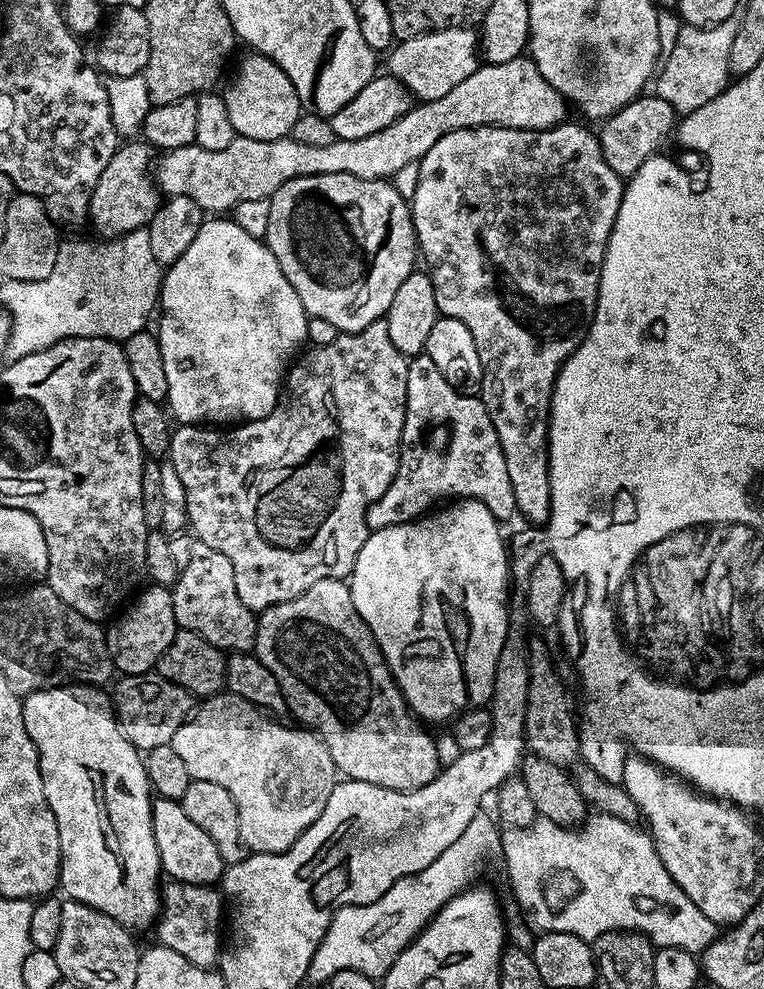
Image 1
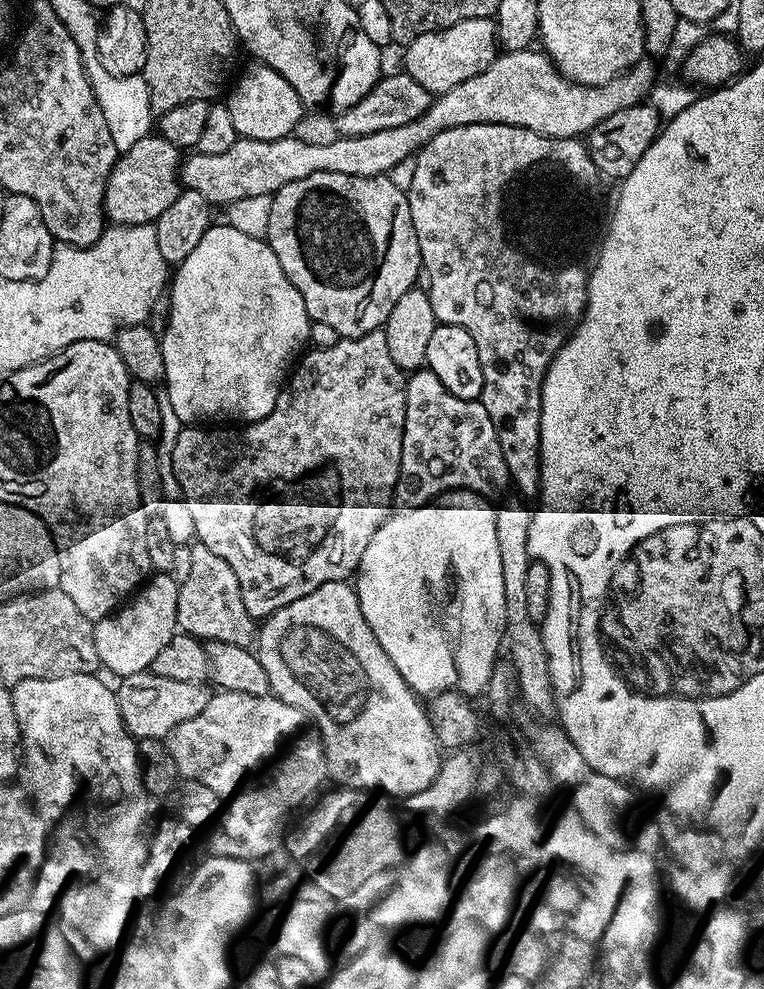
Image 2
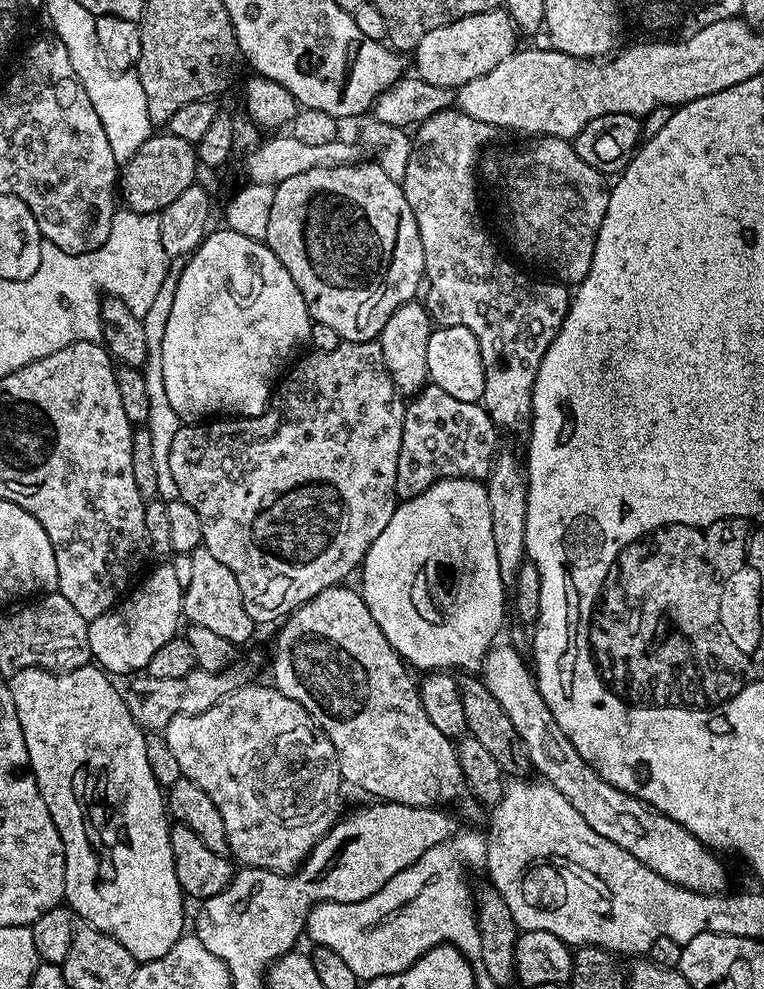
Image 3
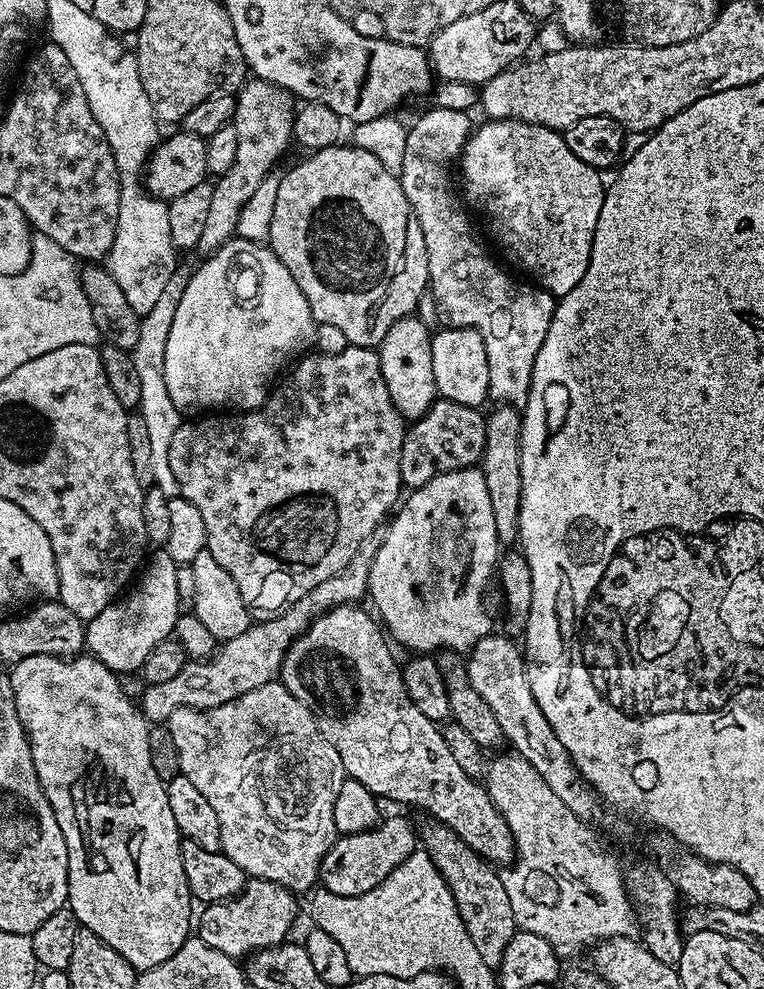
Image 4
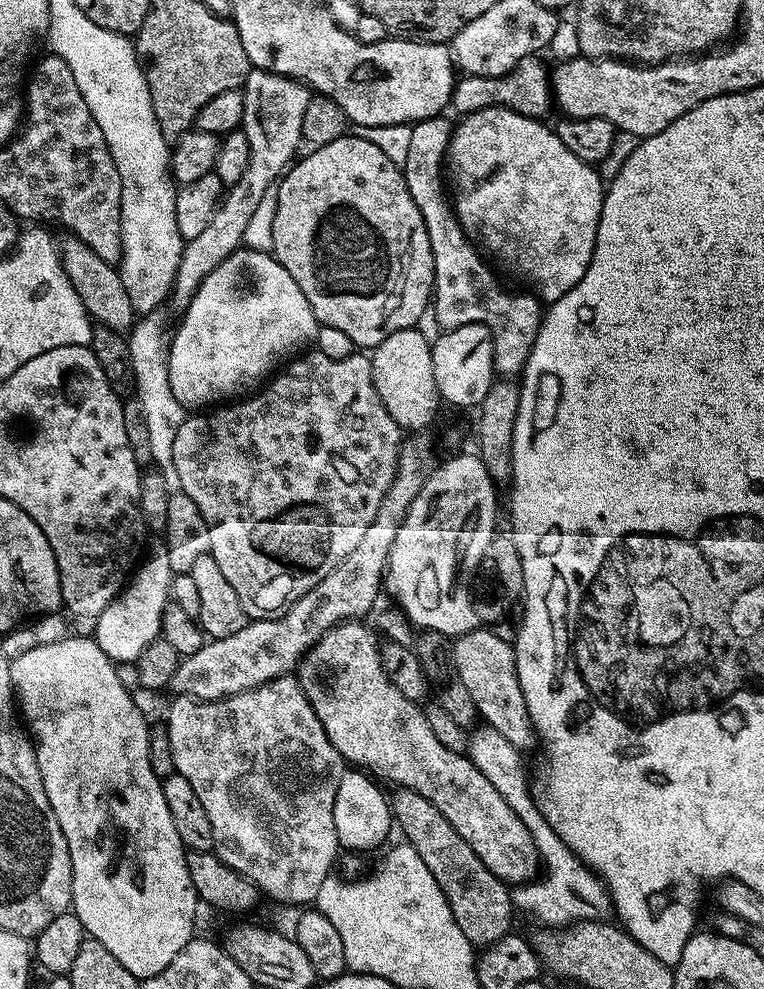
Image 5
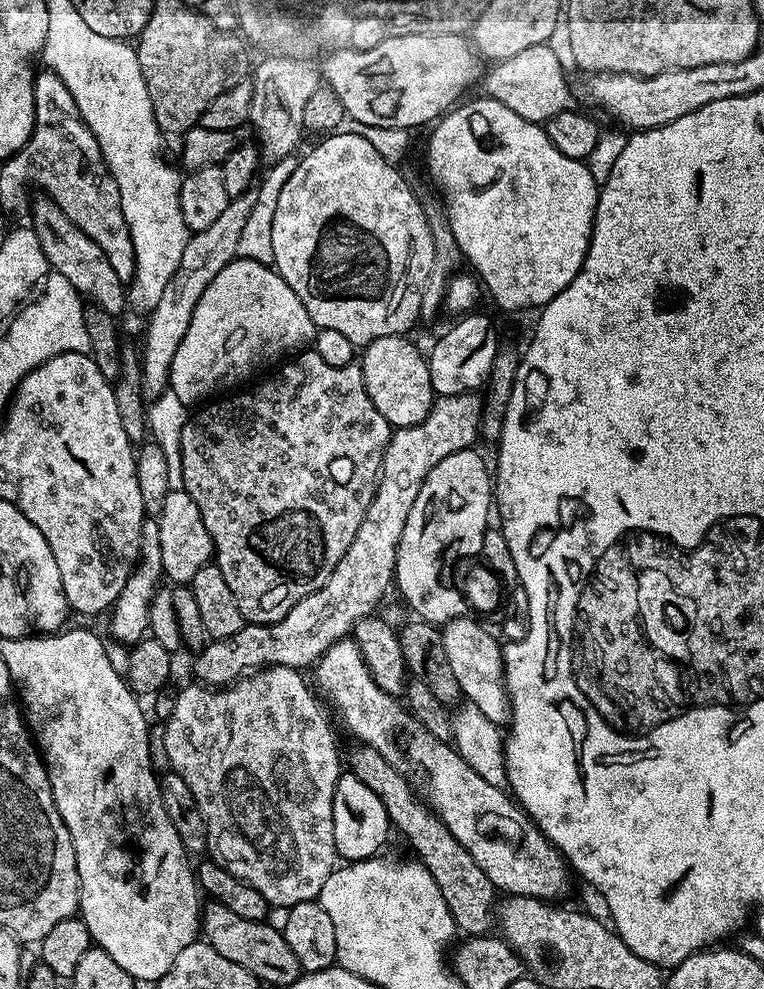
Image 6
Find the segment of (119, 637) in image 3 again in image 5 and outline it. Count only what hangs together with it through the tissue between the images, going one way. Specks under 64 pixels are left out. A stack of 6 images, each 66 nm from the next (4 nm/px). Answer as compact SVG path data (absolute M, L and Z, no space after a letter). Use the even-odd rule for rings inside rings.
M153 537L147 545L145 558L133 571L128 584L94 622L96 644L113 663L135 663L146 646L159 639L162 614L171 601L172 579L175 575L165 539Z

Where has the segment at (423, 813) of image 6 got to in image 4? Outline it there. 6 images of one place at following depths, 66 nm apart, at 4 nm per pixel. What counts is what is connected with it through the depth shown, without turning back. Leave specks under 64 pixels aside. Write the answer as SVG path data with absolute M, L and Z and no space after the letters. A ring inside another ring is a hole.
M435 818L425 821L418 828L422 851L430 854L446 886L450 886L450 894L454 894L458 914L462 918L462 924L466 926L466 934L470 934L482 962L495 970L500 967L502 954L506 954L506 946L510 946L510 938L514 938L518 931L514 922L514 909L510 907L510 898L506 894L506 886L502 886L499 871L470 846L466 846L466 842L462 842L462 838L458 838L458 834L454 834L450 826Z

